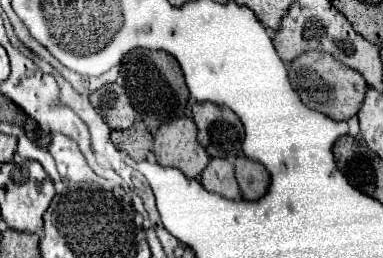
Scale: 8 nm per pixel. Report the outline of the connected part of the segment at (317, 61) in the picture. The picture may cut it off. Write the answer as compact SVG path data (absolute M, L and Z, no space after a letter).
M306 51L304 55L298 55L290 63L288 75L290 75L290 83L292 83L294 91L300 95L300 99L310 109L316 109L316 111L320 111L336 121L346 121L346 119L354 117L358 113L360 103L362 103L364 93L366 93L364 77L356 69L342 65L340 61L336 61L328 53Z

